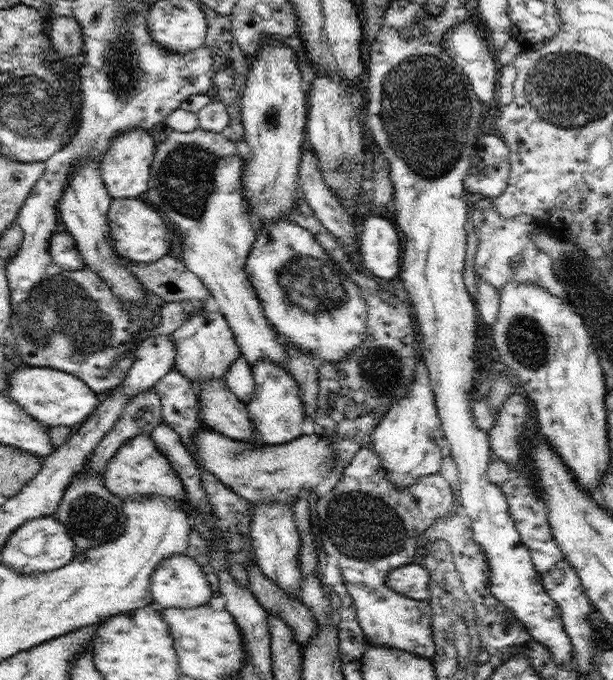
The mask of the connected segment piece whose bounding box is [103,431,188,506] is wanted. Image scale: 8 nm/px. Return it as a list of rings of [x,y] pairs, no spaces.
[[[142,431],[128,439],[109,461],[104,472],[104,486],[122,500],[128,497],[142,497],[142,495],[162,495],[178,499],[182,506],[188,505],[187,493],[184,485],[164,453],[150,440],[150,433]]]

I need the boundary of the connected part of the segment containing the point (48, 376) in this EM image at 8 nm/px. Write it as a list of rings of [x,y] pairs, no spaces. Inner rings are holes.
[[[29,365],[16,370],[10,376],[5,394],[48,428],[60,424],[66,426],[82,424],[99,405],[98,395],[78,376],[54,368]]]

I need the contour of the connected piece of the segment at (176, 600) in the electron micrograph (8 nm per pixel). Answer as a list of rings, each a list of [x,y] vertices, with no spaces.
[[[176,554],[172,558],[160,560],[158,568],[152,574],[150,590],[154,605],[156,604],[160,608],[180,608],[180,610],[208,605],[211,596],[213,596],[203,567],[192,559],[192,557],[185,554]]]

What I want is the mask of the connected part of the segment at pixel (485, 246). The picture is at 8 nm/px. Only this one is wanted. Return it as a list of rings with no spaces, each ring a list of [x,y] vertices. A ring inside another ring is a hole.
[[[476,197],[471,202],[470,217],[473,220],[475,232],[478,237],[478,252],[476,254],[476,264],[474,270],[476,272],[476,279],[482,280],[486,278],[488,284],[492,284],[500,293],[510,280],[516,284],[540,284],[538,279],[538,272],[536,271],[536,260],[539,255],[539,248],[535,233],[539,231],[537,222],[528,214],[520,214],[513,218],[503,218],[495,208],[495,200],[492,198]],[[522,254],[522,264],[518,268],[512,270],[510,260]]]

